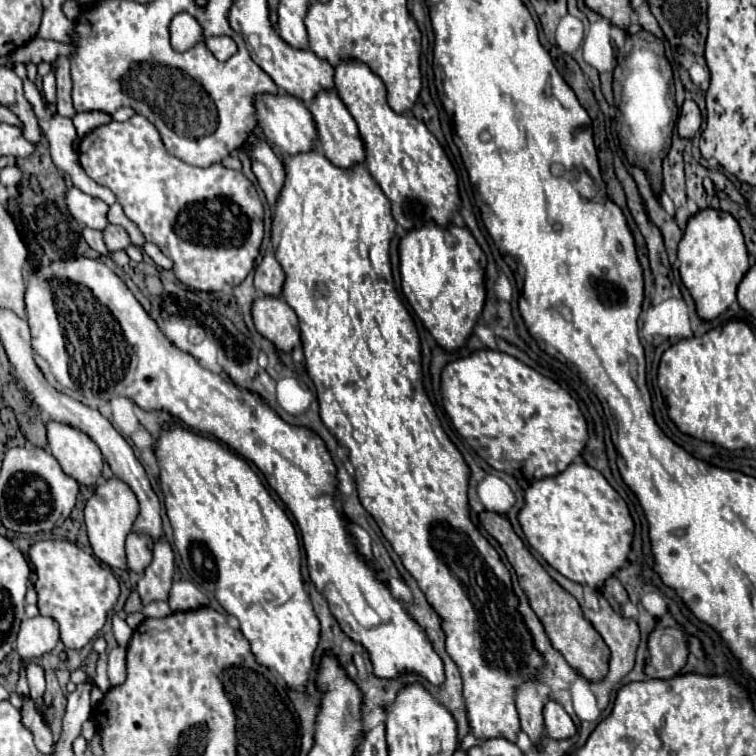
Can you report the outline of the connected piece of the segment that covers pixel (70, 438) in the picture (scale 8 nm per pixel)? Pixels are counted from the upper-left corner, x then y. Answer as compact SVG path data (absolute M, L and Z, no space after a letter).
M60 422L48 424L48 448L60 462L62 470L74 478L80 486L96 486L102 476L102 454L100 448L70 426L60 426Z

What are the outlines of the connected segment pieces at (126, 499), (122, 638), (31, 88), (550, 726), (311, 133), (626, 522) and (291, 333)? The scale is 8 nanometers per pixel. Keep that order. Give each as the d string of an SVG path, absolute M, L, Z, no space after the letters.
M118 478L112 480L102 480L96 490L94 496L86 502L84 508L84 518L86 518L86 528L88 528L88 540L90 546L94 550L94 556L100 558L104 564L108 564L110 568L122 568L124 566L124 540L126 536L132 532L132 524L138 516L138 502L136 496L132 494L132 490L128 490L128 486L124 486L124 482L120 482Z
M117 614L112 618L112 629L118 645L127 647L134 631L128 626L125 620L122 620Z
M18 74L18 76L20 76L22 82L24 82L24 98L32 104L32 110L34 110L36 118L40 118L42 130L46 130L46 128L48 128L48 112L46 112L46 108L44 108L44 98L42 98L40 90L36 88L36 84L34 84L32 80L28 80L26 74Z
M548 700L544 706L544 726L546 734L554 740L566 740L576 734L576 726L572 718L564 712L564 708L558 702Z
M258 94L254 98L254 116L268 142L278 146L284 154L300 154L318 146L316 126L312 126L312 114L308 114L308 106L290 94Z
M572 462L554 476L530 482L524 490L524 506L518 512L518 522L528 544L552 568L596 590L620 570L632 548L634 522L626 502L598 470L584 462Z
M258 296L252 302L252 320L256 330L278 350L290 352L300 344L296 312L278 296Z

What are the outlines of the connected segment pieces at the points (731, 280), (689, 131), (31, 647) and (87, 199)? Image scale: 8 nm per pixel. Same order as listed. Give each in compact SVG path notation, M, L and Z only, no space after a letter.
M700 210L690 218L678 246L678 262L682 284L690 290L696 302L696 312L704 322L718 318L732 306L736 288L750 268L740 226L736 226L736 220L730 214L720 214L720 210Z
M686 98L682 112L680 112L680 120L678 120L680 138L692 138L698 132L700 124L702 124L702 116L700 116L696 102L692 98Z
M36 616L36 618L26 618L22 622L16 648L22 660L38 660L44 654L52 652L58 642L60 636L56 622L52 622L52 618Z
M70 186L66 188L66 206L68 206L68 212L84 226L88 228L96 228L96 230L104 230L104 226L108 226L108 204L98 200L98 198L92 198L88 194L84 194L82 190Z

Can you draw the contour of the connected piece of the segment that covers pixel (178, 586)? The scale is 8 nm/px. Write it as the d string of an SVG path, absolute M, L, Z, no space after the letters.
M178 580L172 584L168 604L172 612L188 612L208 606L208 598L190 580Z

